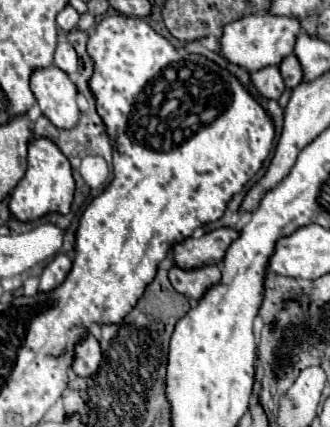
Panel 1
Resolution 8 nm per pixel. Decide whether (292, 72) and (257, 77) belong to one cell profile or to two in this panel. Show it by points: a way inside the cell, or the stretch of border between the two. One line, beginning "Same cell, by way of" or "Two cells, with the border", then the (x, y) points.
Two cells, with the border (278, 66), (283, 82), (285, 82), (285, 86), (287, 87), (287, 90)

